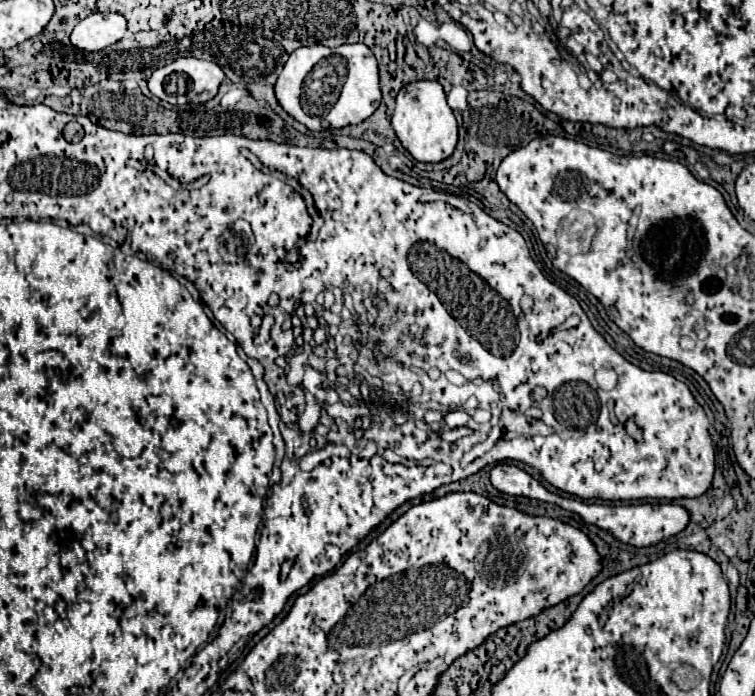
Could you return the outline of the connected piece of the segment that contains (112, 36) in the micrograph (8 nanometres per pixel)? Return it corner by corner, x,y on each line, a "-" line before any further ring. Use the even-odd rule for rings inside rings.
89,14
81,20
73,32
71,42
75,48
85,52
99,52
123,38
127,22
119,14

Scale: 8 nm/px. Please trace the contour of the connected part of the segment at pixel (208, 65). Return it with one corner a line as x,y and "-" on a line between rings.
177,58
175,62
153,72
153,76
149,78
149,90
153,96
169,104
203,104
215,98
223,78
225,74
215,62
207,62
199,58

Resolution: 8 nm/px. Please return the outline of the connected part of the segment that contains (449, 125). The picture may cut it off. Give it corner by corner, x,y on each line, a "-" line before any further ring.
419,80
403,86
397,94
397,106
391,116
391,124
403,148
419,162
441,162
449,158
457,146
457,120
447,106
445,92
439,82

